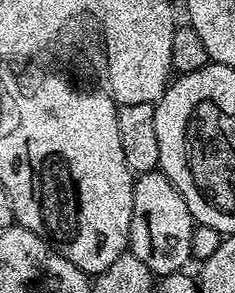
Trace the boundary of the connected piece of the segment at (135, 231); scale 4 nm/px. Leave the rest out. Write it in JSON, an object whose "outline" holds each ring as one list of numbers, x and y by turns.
{"outline":[[162,171,141,172,132,182,132,213,130,214,130,230,128,231,128,248,140,261,152,271,153,277,168,276,172,272,181,271,187,260,193,259,192,229,194,221,190,214,190,206,186,206,186,198,178,194,174,182,166,178]]}

